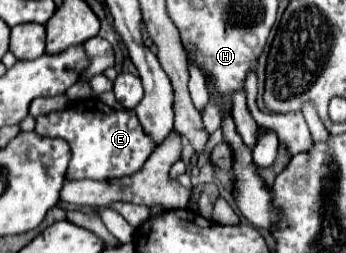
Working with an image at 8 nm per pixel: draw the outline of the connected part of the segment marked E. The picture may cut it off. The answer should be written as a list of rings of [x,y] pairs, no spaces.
[[[82,101],[72,109],[54,111],[36,117],[36,133],[42,137],[62,137],[72,149],[66,171],[68,179],[116,179],[142,169],[156,143],[148,137],[134,111],[116,111],[100,101]]]

